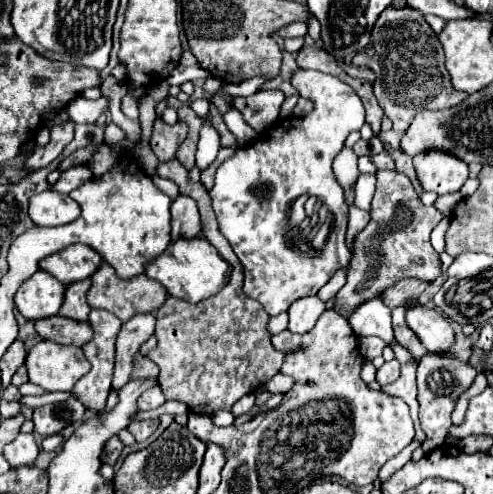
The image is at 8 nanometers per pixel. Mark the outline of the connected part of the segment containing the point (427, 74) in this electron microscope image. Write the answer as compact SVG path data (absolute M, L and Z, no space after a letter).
M410 7L398 11L386 9L372 29L372 45L374 55L370 57L366 51L358 53L354 63L364 63L376 73L374 95L378 105L384 109L384 115L394 123L394 131L404 133L410 127L414 115L422 109L448 109L464 101L466 93L458 93L452 87L450 75L444 67L442 45L420 11Z

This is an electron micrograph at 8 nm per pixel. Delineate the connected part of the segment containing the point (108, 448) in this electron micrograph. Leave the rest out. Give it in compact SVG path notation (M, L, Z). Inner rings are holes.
M112 437L106 445L104 445L104 451L102 451L102 463L108 463L108 465L114 465L116 459L120 457L124 445L120 443L118 437Z

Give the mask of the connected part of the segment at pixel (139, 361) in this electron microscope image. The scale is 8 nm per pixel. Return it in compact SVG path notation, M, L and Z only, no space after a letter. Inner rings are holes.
M140 353L134 356L134 368L131 374L132 379L157 378L158 374L159 367L156 367L153 361L146 359L146 357Z

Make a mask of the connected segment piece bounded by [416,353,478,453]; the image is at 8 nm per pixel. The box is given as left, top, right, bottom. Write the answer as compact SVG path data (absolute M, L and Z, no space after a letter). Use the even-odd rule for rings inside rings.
M426 353L418 361L418 371L416 371L416 383L418 383L418 403L420 403L420 423L426 433L426 441L422 443L422 449L428 453L444 443L444 437L448 435L448 427L452 425L450 413L456 407L456 399L472 385L476 377L476 369L470 363L462 363L454 357L442 357L442 355L432 355Z

